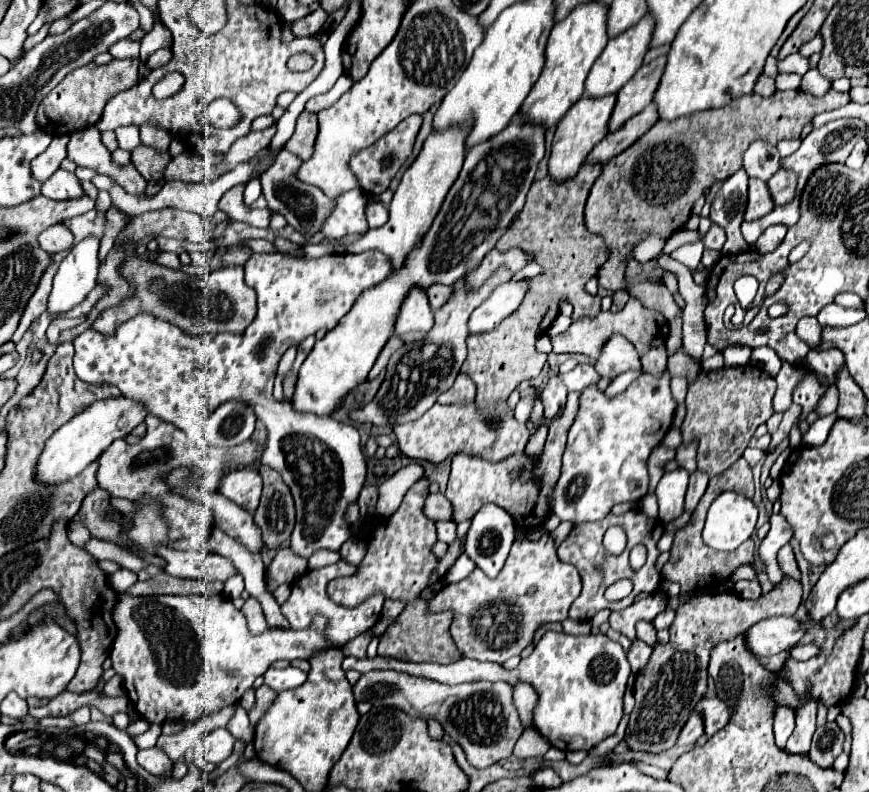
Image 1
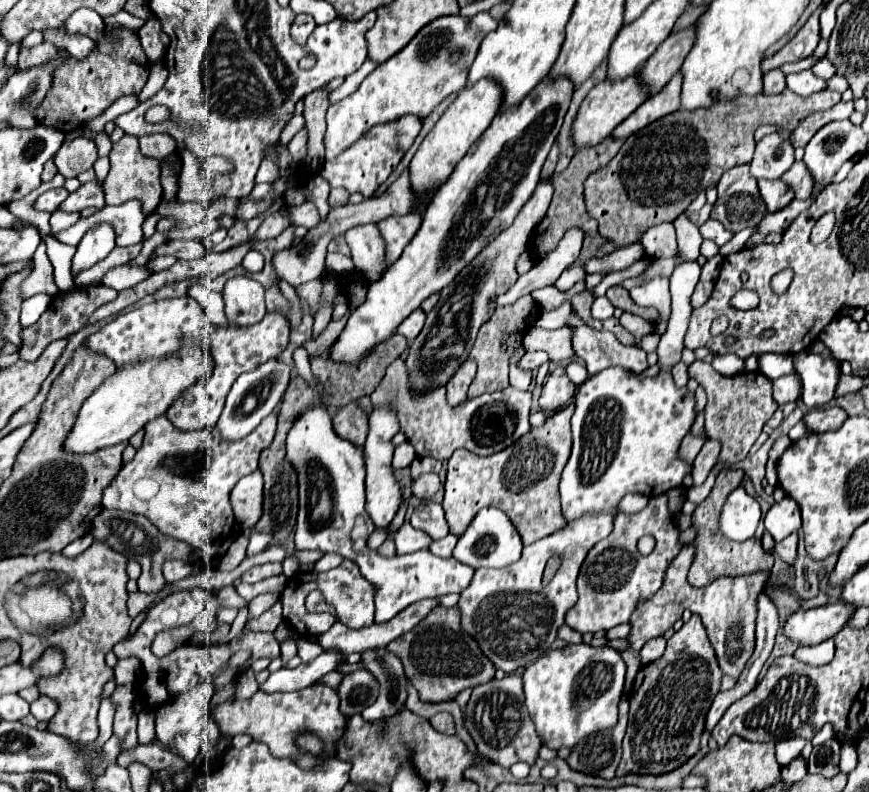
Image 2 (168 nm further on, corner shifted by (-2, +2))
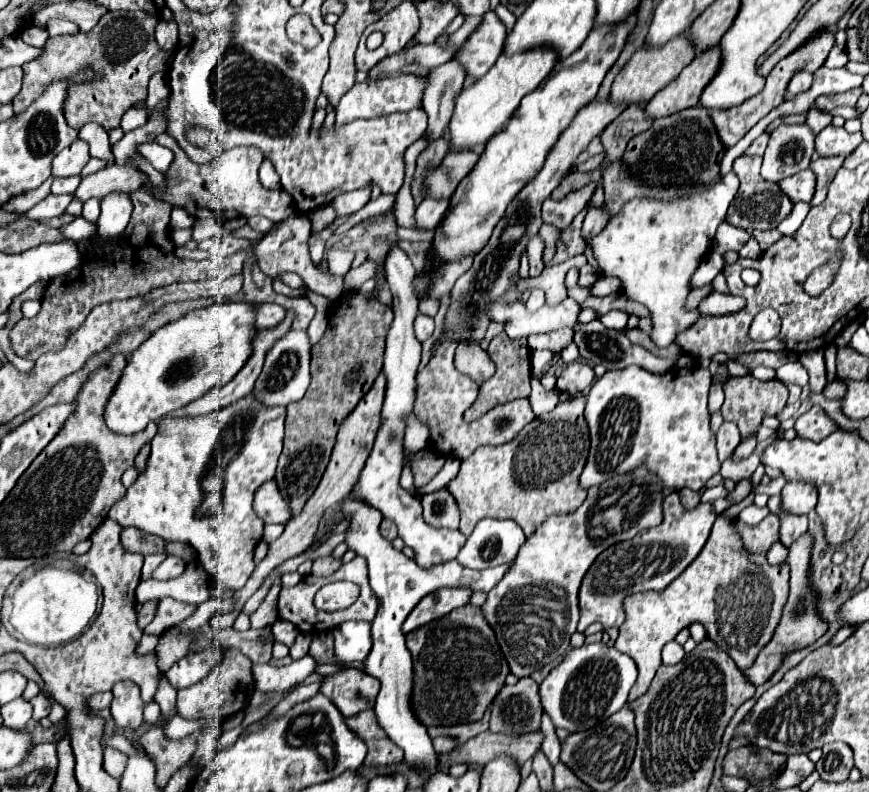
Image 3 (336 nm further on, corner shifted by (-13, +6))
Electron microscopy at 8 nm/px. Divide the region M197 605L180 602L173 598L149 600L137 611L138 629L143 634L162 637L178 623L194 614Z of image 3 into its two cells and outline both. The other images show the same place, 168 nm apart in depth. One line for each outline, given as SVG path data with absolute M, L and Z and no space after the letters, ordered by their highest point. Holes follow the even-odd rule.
M173 598L157 600L154 619L142 633L162 637L163 633L173 630L178 623L192 616L196 608L197 605L180 602Z
M149 600L142 604L139 611L137 611L137 625L138 629L142 632L149 622L154 619L154 613L156 611L157 600Z

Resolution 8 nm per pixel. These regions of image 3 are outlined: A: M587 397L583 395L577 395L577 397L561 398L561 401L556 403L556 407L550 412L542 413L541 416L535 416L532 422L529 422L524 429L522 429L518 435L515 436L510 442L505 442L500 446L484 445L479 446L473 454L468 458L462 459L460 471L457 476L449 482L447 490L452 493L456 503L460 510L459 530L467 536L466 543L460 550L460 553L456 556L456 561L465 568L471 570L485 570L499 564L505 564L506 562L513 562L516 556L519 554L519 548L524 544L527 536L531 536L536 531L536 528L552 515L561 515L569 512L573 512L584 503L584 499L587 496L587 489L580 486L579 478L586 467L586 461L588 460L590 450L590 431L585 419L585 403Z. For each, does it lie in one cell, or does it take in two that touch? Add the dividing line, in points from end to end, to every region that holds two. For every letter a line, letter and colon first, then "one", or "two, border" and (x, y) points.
A: two, border (526, 536), (511, 519), (483, 517), (473, 527), (469, 537)

